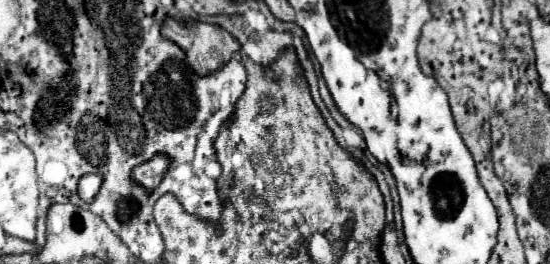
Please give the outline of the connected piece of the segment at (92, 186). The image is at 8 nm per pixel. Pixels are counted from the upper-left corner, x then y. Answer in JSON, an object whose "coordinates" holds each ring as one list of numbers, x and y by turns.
{"coordinates":[[87,174,87,176,83,176,79,180,79,196,85,202,91,202,99,194,101,184,103,184,103,176,99,176,99,174]]}

